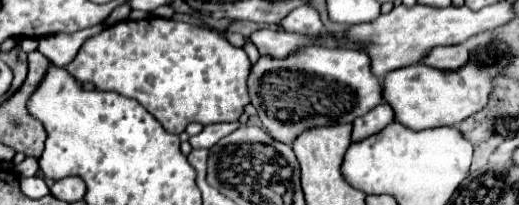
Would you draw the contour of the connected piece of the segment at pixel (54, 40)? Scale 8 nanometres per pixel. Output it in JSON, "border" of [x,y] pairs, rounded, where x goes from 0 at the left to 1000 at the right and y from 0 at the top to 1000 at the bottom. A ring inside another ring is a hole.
{"border":[[[181,122],[177,141],[162,141],[162,151],[150,151],[143,171],[96,171],[96,180],[85,180],[85,190],[77,190],[73,249],[81,249],[81,268],[92,278],[100,317],[127,327],[146,278],[154,220],[173,171],[185,171],[197,141],[200,141],[200,122]]]}

